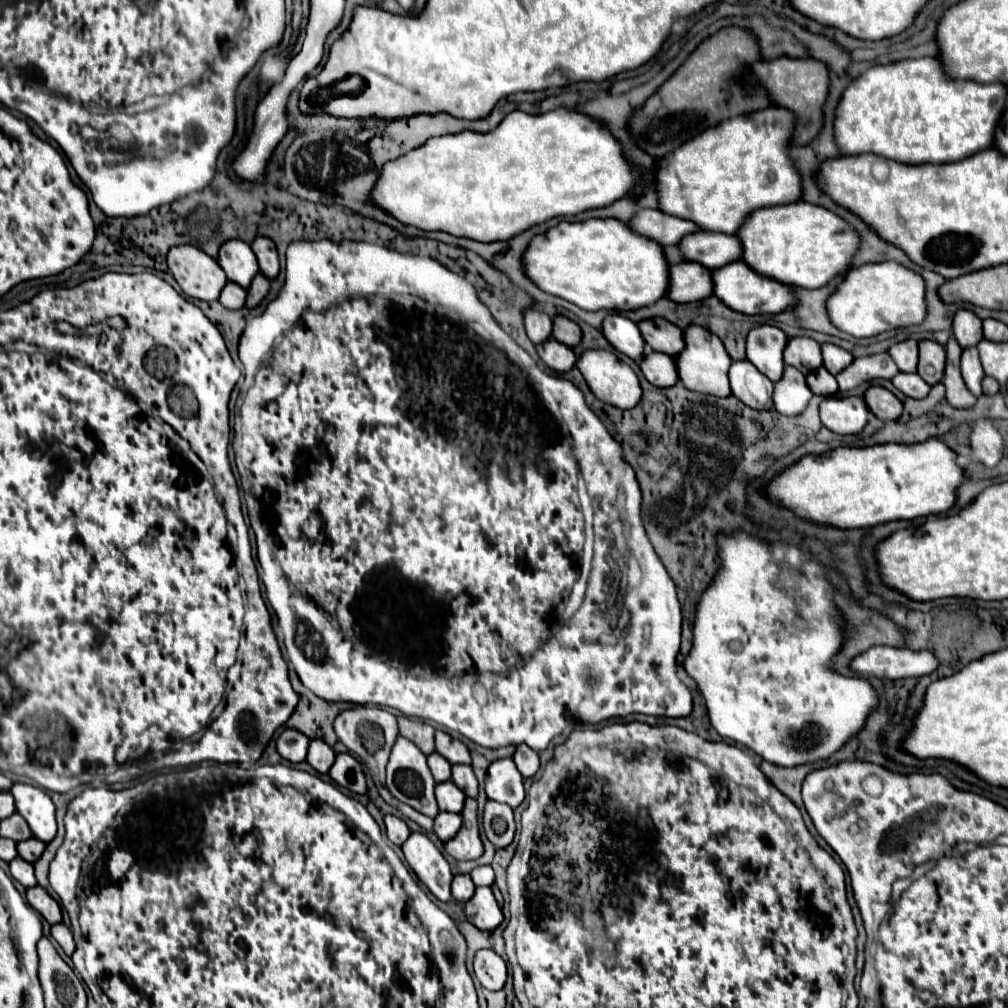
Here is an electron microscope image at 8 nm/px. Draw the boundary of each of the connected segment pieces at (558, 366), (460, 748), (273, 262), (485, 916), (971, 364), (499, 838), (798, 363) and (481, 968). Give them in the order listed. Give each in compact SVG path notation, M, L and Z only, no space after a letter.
M554 337L546 339L546 343L538 343L536 351L540 355L540 359L556 373L566 373L572 369L572 365L576 363L576 355L570 347L566 347L564 343L558 343Z
M436 731L436 751L450 763L470 763L470 751L466 745L444 731Z
M256 237L250 247L252 247L252 251L254 251L256 257L258 257L260 271L266 273L266 277L274 279L274 277L278 275L278 271L280 271L280 265L278 265L278 251L276 251L274 241L268 239L268 237Z
M478 887L474 897L464 903L466 917L478 929L496 929L502 923L502 909L492 893L492 887Z
M970 347L962 353L962 377L966 387L970 389L972 395L980 397L982 395L982 379L984 379L984 369L978 359L978 349Z
M488 801L484 809L484 831L486 837L496 845L496 847L506 847L510 845L514 837L514 813L510 805L498 803L498 801Z
M790 337L784 349L784 363L806 375L810 369L818 369L818 365L822 365L820 345L810 337Z
M480 949L476 953L474 973L478 981L490 991L500 991L506 983L506 963L492 949Z

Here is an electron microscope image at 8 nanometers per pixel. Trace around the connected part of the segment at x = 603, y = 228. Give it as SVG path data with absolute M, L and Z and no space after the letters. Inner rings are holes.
M614 217L588 219L576 223L562 221L550 231L534 237L534 241L530 241L530 249L526 251L526 273L546 293L558 295L586 311L598 311L598 309L630 311L648 307L658 299L662 299L670 289L670 265L664 255L664 247L650 237L632 231L628 223Z

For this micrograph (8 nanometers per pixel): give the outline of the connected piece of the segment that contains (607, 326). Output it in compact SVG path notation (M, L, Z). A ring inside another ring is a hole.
M610 313L610 315L606 315L606 319L602 323L602 333L614 349L628 355L630 359L638 361L644 355L644 339L634 321L626 319L622 315Z

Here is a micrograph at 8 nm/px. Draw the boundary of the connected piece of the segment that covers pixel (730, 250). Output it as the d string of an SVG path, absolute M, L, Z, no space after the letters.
M698 231L682 241L682 253L688 261L700 261L708 269L720 269L730 261L742 259L742 243L736 235Z

